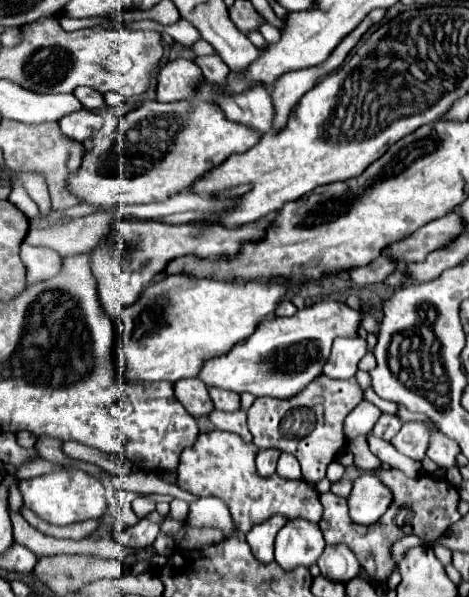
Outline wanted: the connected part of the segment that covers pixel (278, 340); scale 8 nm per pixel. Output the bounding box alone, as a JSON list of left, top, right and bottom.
[198,301,364,399]

